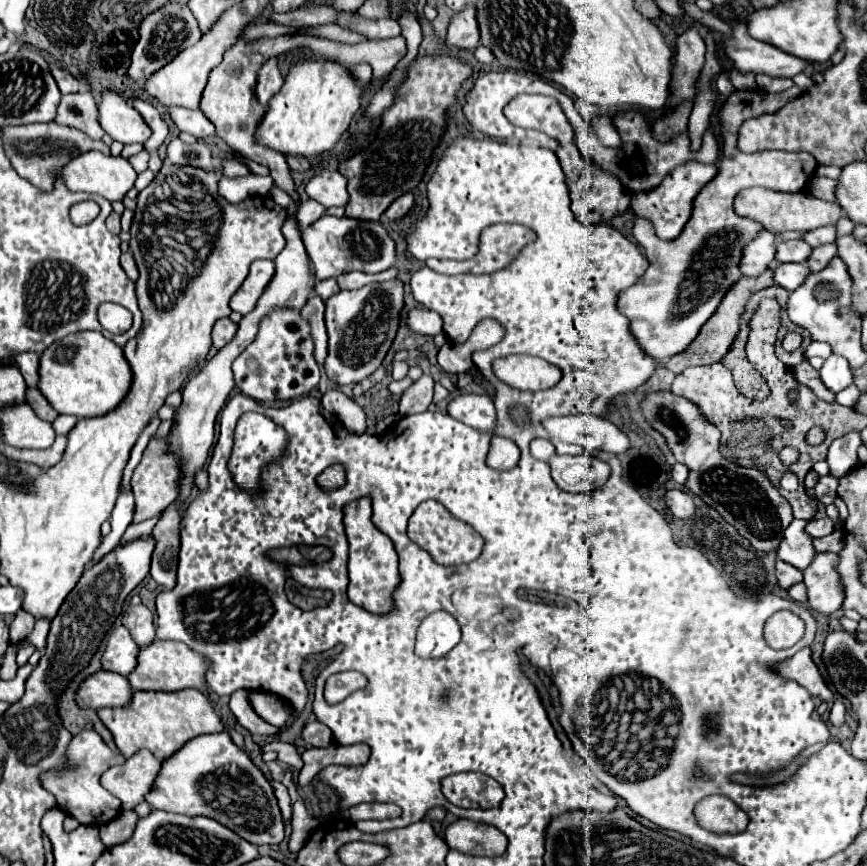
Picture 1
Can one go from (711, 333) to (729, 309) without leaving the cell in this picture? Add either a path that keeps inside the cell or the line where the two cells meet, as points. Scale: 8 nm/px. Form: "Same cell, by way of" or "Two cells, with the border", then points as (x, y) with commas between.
Same cell, by way of (724, 324)

